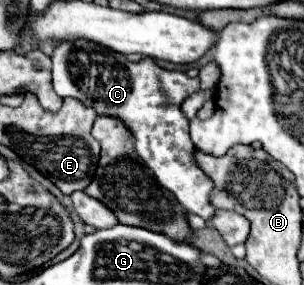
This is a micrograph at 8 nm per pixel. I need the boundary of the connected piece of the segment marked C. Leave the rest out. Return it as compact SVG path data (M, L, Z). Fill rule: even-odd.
M83 38L57 44L51 60L53 88L61 98L77 98L99 116L111 116L123 122L135 138L137 156L155 174L159 184L171 190L187 212L205 220L213 218L215 208L209 202L213 182L193 162L195 146L189 138L189 120L181 112L181 102L199 90L199 78L189 78L185 72L177 70L165 70L157 66L153 58L129 62L123 54Z

